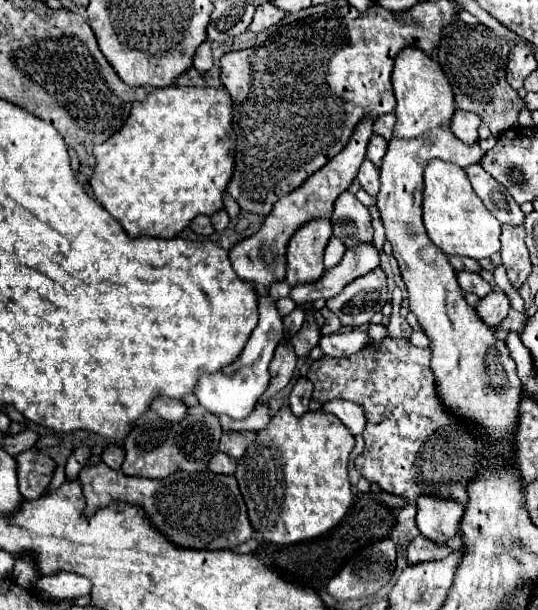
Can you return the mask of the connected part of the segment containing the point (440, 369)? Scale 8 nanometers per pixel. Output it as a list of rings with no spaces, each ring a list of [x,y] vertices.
[[[404,47],[396,55],[392,71],[392,87],[396,95],[396,125],[394,125],[394,139],[388,143],[388,151],[380,165],[380,193],[376,197],[376,207],[380,209],[380,217],[386,229],[386,239],[392,243],[392,253],[400,265],[402,279],[408,287],[408,301],[410,311],[418,317],[418,323],[430,337],[430,349],[432,349],[432,371],[436,375],[436,383],[440,389],[442,403],[452,409],[456,415],[462,415],[464,419],[470,419],[472,423],[480,423],[482,431],[490,435],[496,441],[496,447],[492,449],[492,461],[508,463],[512,455],[510,437],[516,427],[516,413],[518,413],[518,401],[522,393],[522,383],[516,375],[516,363],[508,355],[508,349],[504,341],[498,341],[494,331],[488,331],[484,323],[480,323],[480,317],[476,315],[476,309],[470,307],[464,299],[464,293],[456,281],[456,271],[448,263],[448,257],[428,239],[426,229],[422,225],[422,173],[430,159],[446,159],[458,167],[468,167],[472,163],[478,163],[484,155],[480,147],[468,147],[452,135],[450,121],[456,111],[452,87],[448,83],[448,77],[440,71],[440,65],[426,53],[422,53],[418,47]]]

